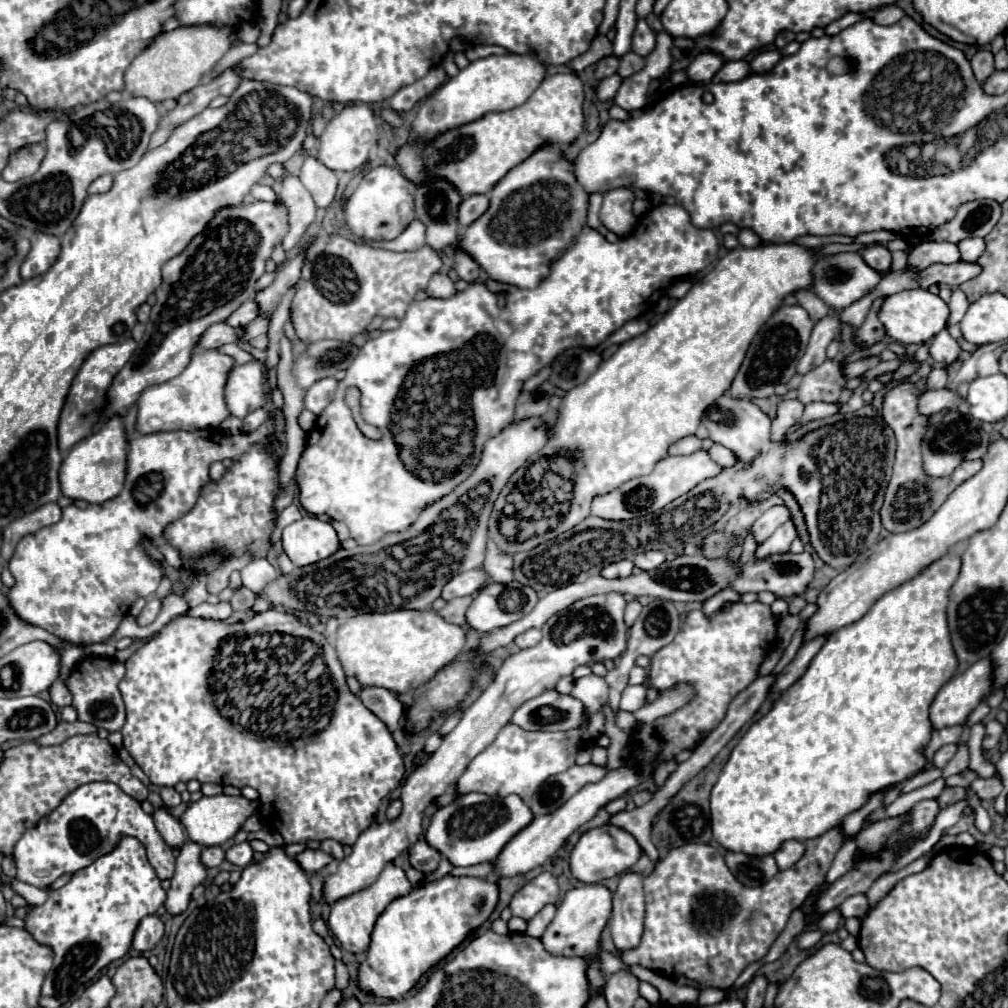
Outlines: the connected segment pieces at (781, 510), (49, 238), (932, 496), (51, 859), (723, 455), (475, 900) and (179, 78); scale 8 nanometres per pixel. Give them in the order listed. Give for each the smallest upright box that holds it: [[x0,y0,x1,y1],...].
[[750,507,790,545],[20,235,60,279],[880,379,976,533],[14,783,176,889],[708,445,734,467],[358,875,496,999],[126,25,236,103]]

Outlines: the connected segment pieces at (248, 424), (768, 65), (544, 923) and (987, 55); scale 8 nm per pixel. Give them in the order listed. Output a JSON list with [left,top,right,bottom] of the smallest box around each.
[[244,409,268,431],[750,51,782,73],[526,905,556,937],[970,51,996,83]]

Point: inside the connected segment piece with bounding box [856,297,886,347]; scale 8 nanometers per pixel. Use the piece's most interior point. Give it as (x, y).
(871, 332)

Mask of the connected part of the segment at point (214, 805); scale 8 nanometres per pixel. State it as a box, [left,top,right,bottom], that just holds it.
[180,795,258,847]

